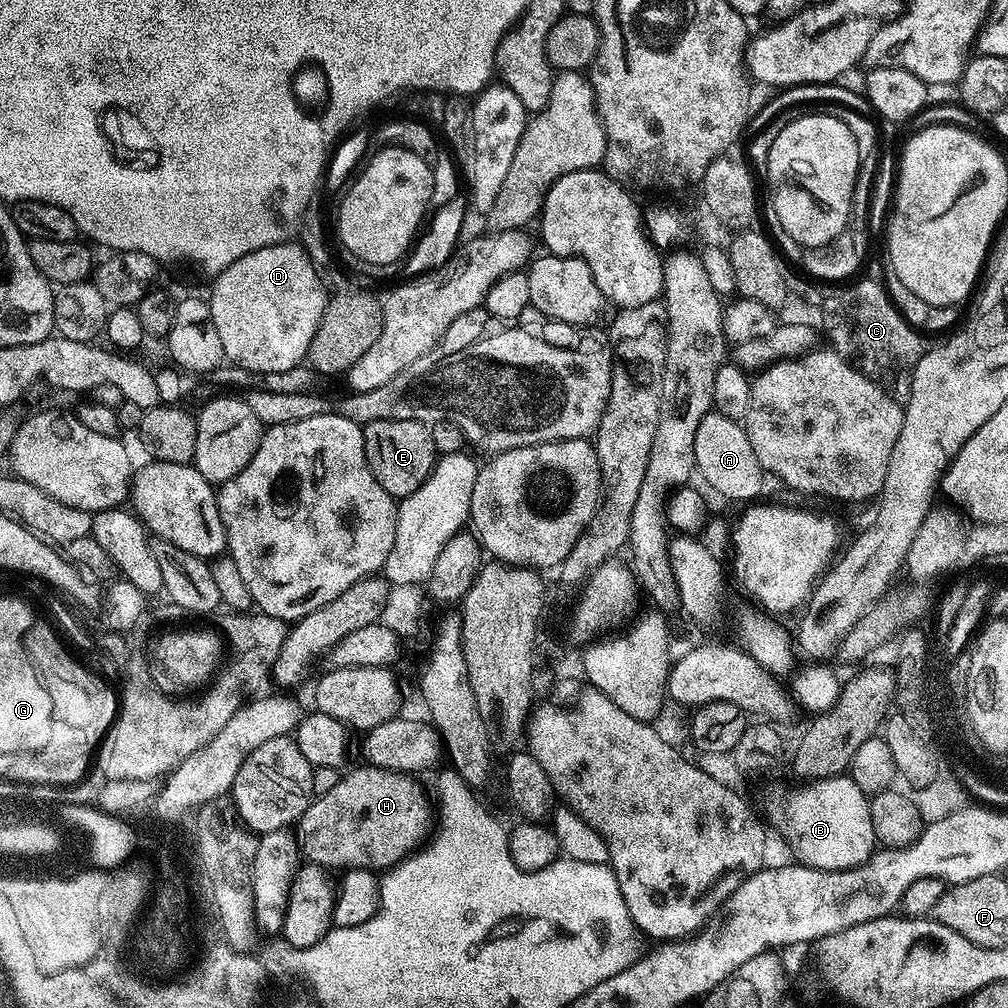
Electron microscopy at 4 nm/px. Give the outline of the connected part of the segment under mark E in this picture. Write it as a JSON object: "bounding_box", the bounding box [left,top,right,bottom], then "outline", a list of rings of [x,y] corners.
{"bounding_box":[363,420,438,498],"outline":[[[375,420],[363,425],[363,429],[366,458],[374,478],[378,478],[378,486],[394,498],[414,494],[426,482],[438,459],[431,427],[419,420]]]}

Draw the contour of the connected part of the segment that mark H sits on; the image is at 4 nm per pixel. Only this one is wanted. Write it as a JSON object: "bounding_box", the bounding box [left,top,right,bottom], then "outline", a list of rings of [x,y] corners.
{"bounding_box":[302,767,432,869],"outline":[[[363,767],[345,771],[338,786],[316,796],[304,811],[302,846],[307,859],[321,869],[394,868],[424,844],[432,828],[432,804],[415,775]]]}

